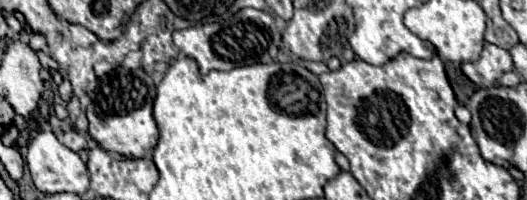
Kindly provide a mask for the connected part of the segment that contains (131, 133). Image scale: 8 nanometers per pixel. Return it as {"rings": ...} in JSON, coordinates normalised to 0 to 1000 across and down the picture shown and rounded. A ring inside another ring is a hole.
{"rings":[[[235,330],[213,340],[201,380],[190,390],[178,490],[163,540],[171,610],[171,680],[197,750],[216,760],[231,790],[269,790],[277,750],[292,750],[300,720],[300,640],[288,580],[288,530],[296,490],[296,430],[288,390],[269,350],[243,350]]]}

